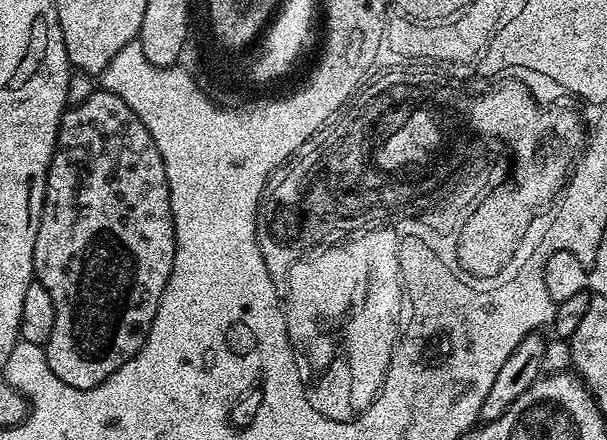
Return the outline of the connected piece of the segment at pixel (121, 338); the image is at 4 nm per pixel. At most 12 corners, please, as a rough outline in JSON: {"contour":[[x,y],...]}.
{"contour":[[121,97],[68,106],[34,278],[49,369],[101,385],[173,269],[165,161]]}

